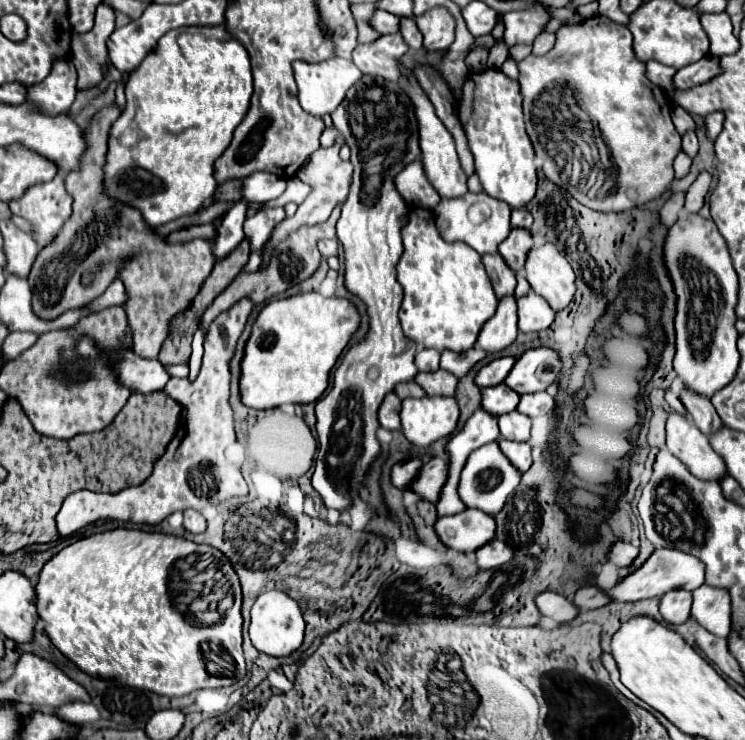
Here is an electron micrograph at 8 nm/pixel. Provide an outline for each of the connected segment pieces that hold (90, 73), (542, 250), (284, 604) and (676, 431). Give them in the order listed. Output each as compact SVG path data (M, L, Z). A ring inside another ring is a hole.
M101 3L95 15L95 27L85 33L73 33L71 63L79 75L79 89L91 89L101 83L101 63L107 59L107 39L115 31L115 11L111 5Z
M553 243L533 247L525 263L531 289L541 295L553 311L565 309L575 293L575 273Z
M283 591L263 593L251 609L249 635L251 635L255 649L261 653L267 653L271 657L287 657L293 651L297 651L305 639L305 621L303 621L303 615L301 615L297 601L291 599Z
M671 413L667 419L667 449L705 481L721 481L727 475L725 461L709 445L709 437L699 433L689 415Z

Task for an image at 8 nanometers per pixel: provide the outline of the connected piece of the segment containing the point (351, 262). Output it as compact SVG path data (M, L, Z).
M363 75L363 79L347 91L347 97L331 115L331 119L339 135L351 147L351 163L355 165L349 197L343 203L341 217L337 221L337 239L341 241L345 249L345 287L367 305L369 319L371 319L371 329L367 337L359 345L347 351L345 359L335 371L333 389L329 391L329 395L321 397L315 407L319 447L317 447L317 457L315 457L313 489L321 495L327 509L345 511L359 495L359 489L365 483L371 463L381 453L381 445L377 441L377 429L381 427L377 421L377 411L379 411L379 405L383 403L383 397L387 393L393 393L397 383L413 381L418 373L413 363L416 345L403 335L401 323L397 317L401 301L403 301L403 287L397 281L395 267L403 253L401 229L407 223L409 207L403 201L403 197L399 197L399 191L395 189L395 173L399 173L403 165L409 165L411 161L419 159L419 129L415 129L415 115L411 113L411 97L403 93L401 83L395 83L383 77L373 77L373 75Z

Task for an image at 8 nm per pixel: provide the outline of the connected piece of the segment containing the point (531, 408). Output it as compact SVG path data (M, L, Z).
M529 393L529 395L521 395L521 403L517 407L517 411L521 411L523 415L529 417L543 417L549 415L549 411L553 411L555 401L549 393Z

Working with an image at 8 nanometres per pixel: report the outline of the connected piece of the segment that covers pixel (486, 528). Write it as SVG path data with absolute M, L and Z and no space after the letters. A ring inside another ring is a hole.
M465 509L451 517L439 517L435 529L449 549L469 553L495 537L495 517L481 509Z

